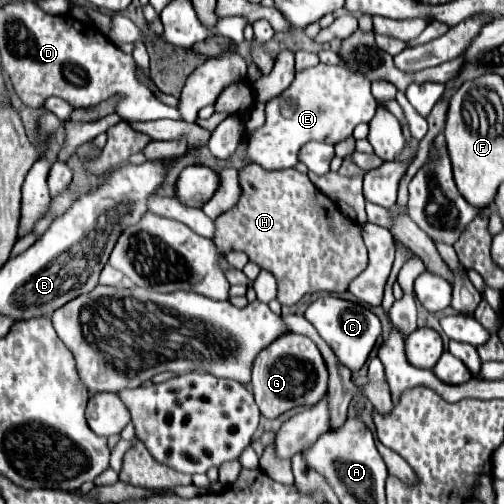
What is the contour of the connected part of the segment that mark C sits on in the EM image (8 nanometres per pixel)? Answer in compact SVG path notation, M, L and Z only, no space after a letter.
M320 297L314 301L314 305L310 305L306 309L304 315L316 327L320 337L330 345L330 349L334 351L338 361L344 367L348 367L352 373L358 373L362 369L372 347L376 345L376 339L382 333L380 319L370 309L366 309L358 303L352 303L352 301L344 301L340 297Z

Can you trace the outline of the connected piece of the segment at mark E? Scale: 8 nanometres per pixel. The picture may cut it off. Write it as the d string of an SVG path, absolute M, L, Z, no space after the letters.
M324 65L302 69L292 85L266 105L266 121L248 139L248 161L268 171L280 171L298 163L298 151L308 141L336 145L352 135L358 123L368 123L378 107L370 93L370 81L348 67Z

